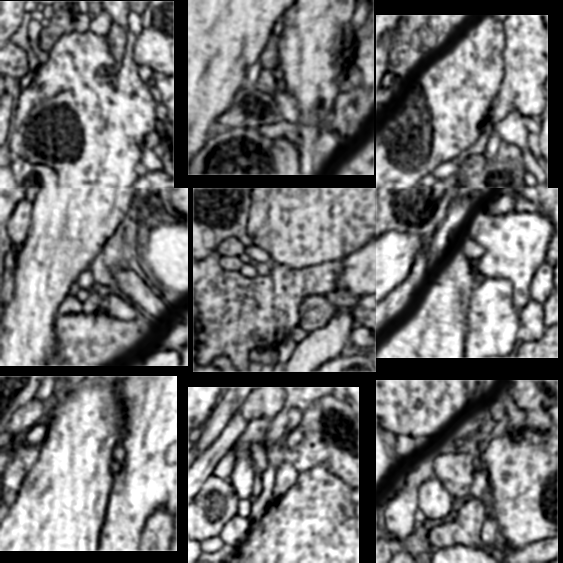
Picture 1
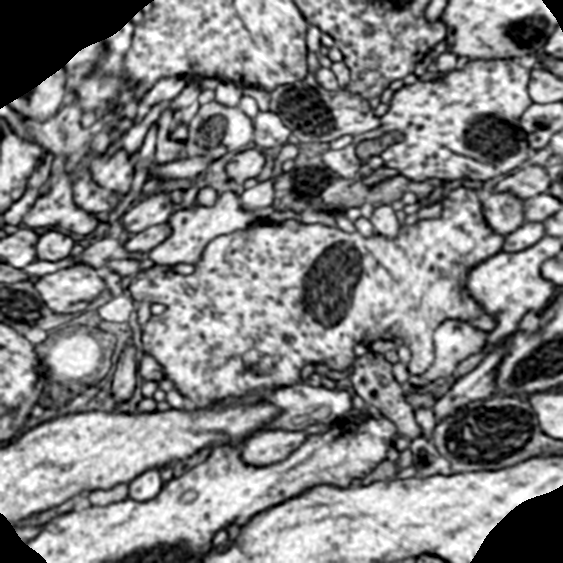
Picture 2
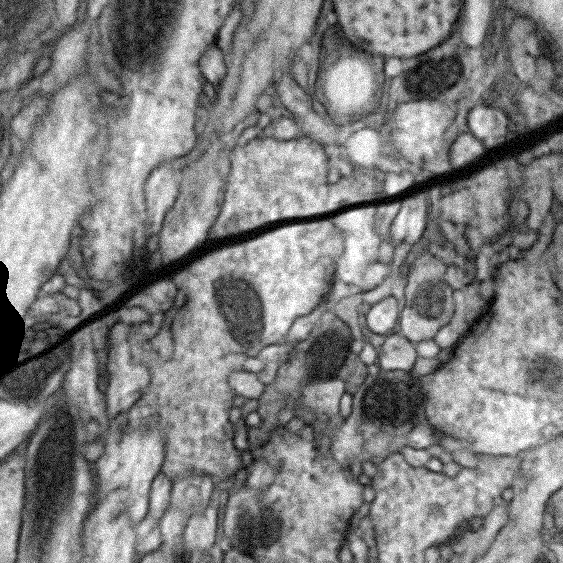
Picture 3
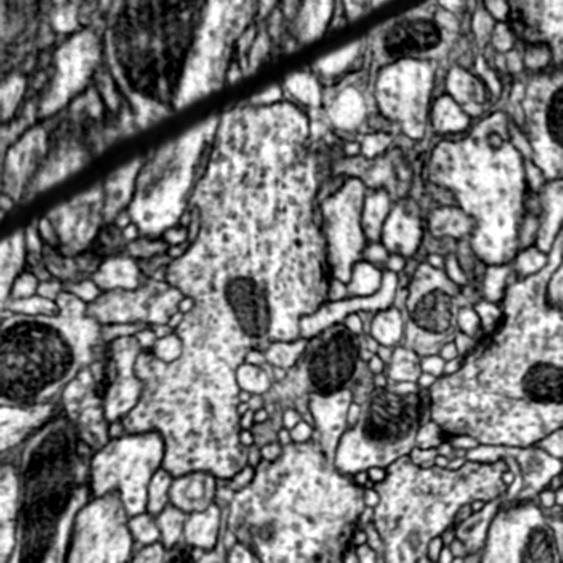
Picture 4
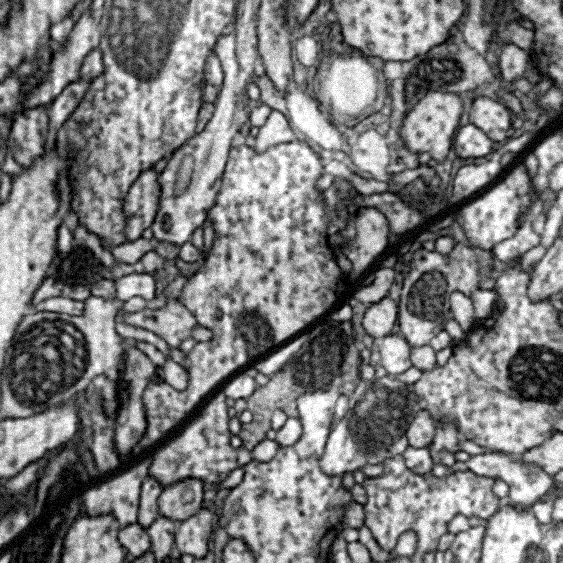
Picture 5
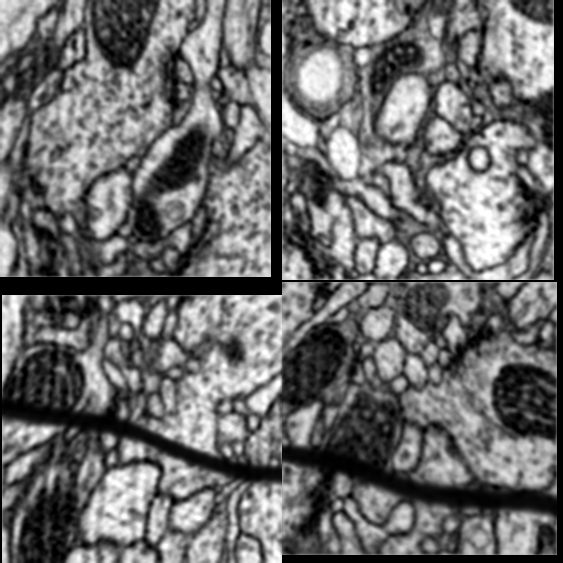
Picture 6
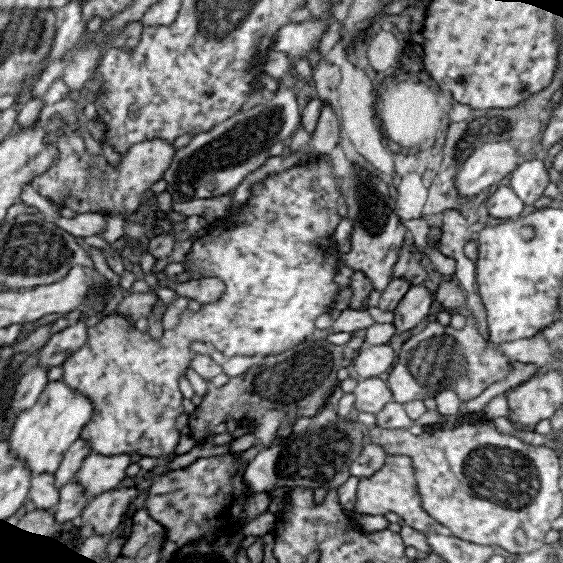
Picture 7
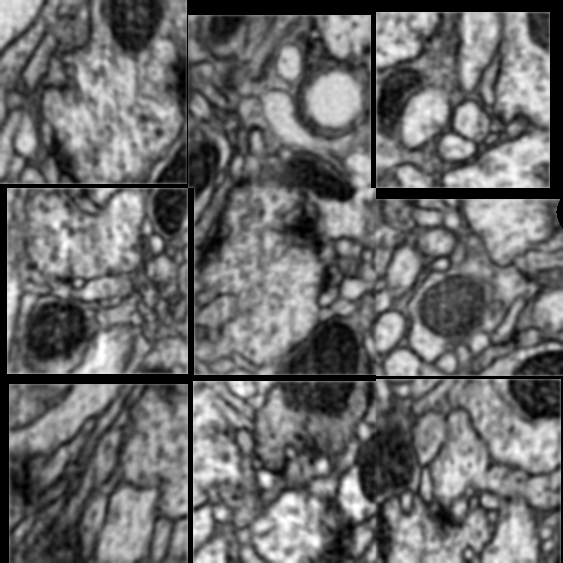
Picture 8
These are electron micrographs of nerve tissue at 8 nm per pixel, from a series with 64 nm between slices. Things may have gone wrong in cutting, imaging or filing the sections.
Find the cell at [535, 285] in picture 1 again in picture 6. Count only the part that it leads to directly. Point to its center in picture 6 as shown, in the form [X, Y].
[160, 506]

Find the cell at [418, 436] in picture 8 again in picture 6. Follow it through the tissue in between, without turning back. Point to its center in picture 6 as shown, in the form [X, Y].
[407, 456]

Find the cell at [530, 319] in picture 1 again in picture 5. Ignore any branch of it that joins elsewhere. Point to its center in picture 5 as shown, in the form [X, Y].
[135, 540]

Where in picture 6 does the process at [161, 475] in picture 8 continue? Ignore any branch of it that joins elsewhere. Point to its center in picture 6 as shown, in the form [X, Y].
[250, 269]

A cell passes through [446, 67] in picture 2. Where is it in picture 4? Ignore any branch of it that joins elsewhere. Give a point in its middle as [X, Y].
[367, 556]

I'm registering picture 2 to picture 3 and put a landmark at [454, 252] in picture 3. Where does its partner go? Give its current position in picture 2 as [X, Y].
[158, 148]

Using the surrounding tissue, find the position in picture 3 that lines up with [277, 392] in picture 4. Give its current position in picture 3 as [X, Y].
[268, 394]

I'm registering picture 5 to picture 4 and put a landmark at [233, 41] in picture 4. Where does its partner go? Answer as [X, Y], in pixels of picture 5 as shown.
[216, 28]

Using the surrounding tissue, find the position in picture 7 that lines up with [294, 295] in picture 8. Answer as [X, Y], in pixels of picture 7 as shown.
[293, 307]

